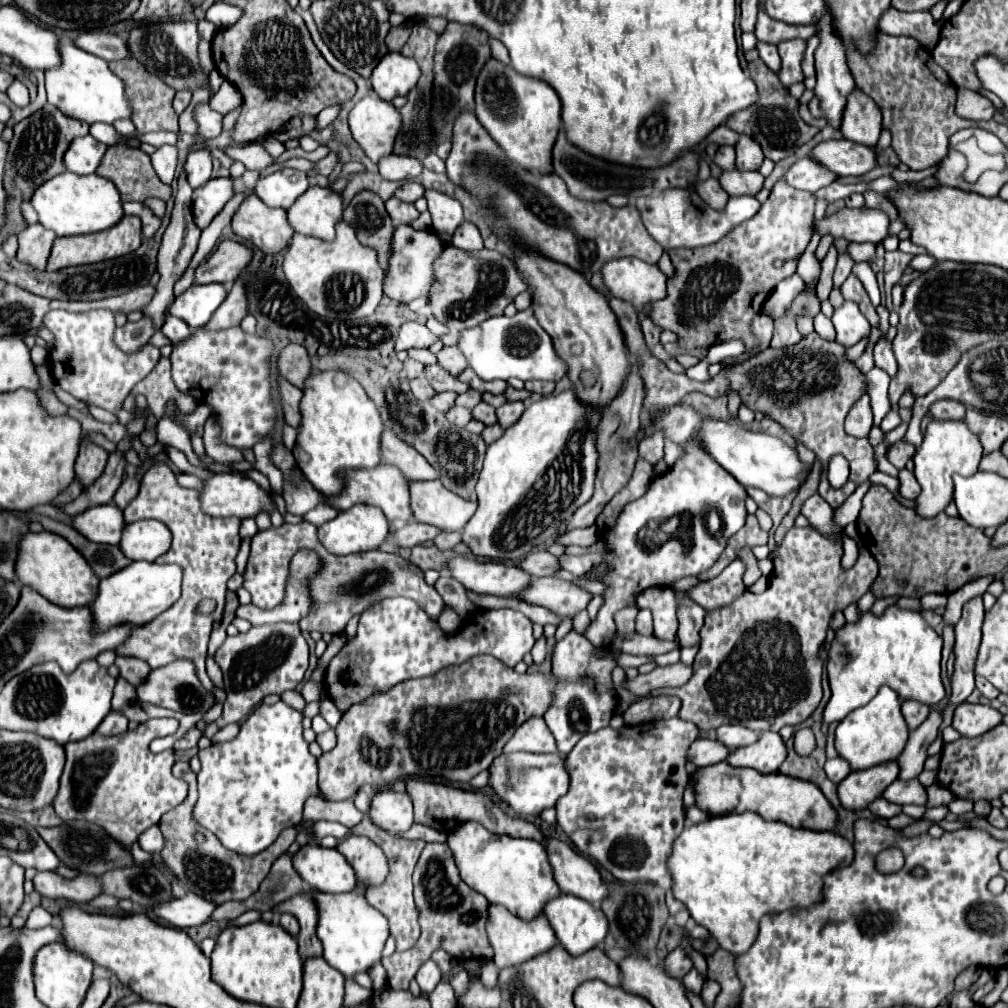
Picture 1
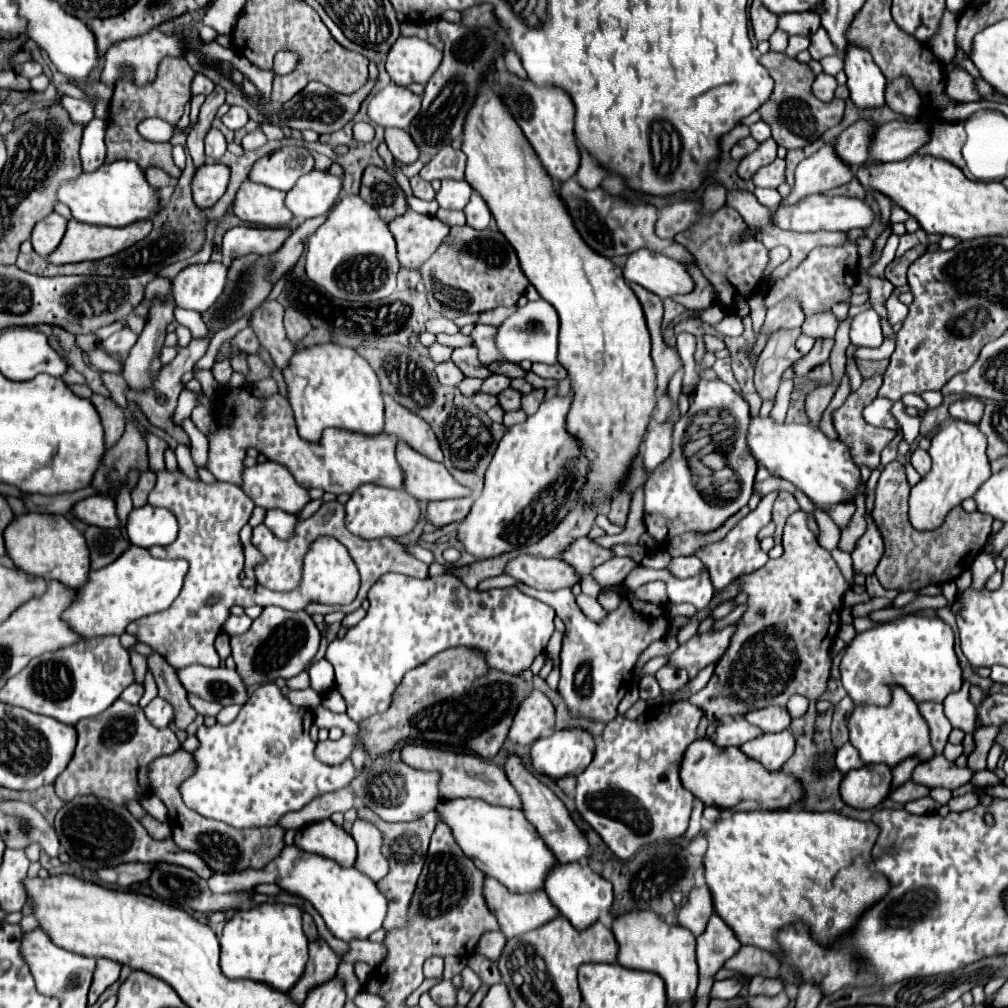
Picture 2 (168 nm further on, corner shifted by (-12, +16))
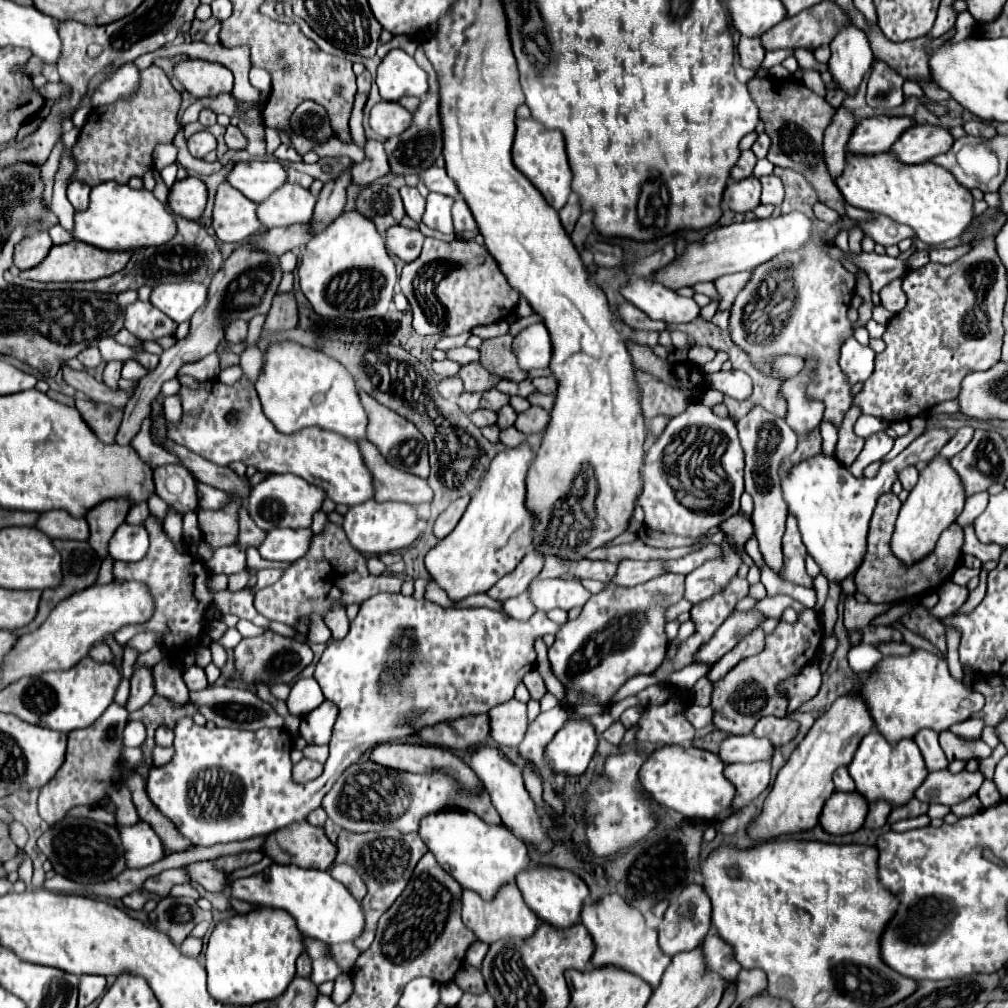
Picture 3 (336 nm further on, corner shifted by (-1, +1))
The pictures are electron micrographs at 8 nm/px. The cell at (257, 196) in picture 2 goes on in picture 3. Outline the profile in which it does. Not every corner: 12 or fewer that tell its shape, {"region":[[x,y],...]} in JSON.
{"region":[[217,189],[213,227],[225,243],[263,231],[257,203]]}

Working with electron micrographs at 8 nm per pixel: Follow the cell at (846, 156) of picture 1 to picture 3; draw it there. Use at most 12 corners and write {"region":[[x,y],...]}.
{"region":[[909,127],[889,151],[919,165],[949,151],[947,129]]}

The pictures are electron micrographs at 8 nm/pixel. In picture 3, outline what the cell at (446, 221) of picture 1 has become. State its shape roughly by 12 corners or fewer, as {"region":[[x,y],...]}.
{"region":[[429,193],[423,223],[453,233],[453,197]]}

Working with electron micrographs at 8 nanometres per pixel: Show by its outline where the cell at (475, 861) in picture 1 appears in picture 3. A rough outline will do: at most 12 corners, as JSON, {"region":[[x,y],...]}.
{"region":[[445,809],[419,835],[463,889],[491,901],[531,865],[503,825]]}

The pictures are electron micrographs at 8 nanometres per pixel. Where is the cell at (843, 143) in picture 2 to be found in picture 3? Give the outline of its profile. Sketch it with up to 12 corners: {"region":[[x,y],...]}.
{"region":[[905,117],[857,123],[847,155],[885,153],[913,125]]}

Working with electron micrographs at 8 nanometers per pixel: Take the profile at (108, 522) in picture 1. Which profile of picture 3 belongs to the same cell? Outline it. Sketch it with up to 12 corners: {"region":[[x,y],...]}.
{"region":[[67,511],[43,513],[37,529],[51,539],[89,539],[89,523]]}

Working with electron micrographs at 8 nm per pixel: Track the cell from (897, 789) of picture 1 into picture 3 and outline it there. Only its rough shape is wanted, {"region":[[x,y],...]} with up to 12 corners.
{"region":[[933,771],[915,797],[955,805],[977,793],[983,775]]}

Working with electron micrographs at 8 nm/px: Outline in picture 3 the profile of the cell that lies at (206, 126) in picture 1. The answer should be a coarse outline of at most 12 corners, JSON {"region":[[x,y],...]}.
{"region":[[229,125],[225,143],[229,149],[243,149],[245,141],[239,127]]}

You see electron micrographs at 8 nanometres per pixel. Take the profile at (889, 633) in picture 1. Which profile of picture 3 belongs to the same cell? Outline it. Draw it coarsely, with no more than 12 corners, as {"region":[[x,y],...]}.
{"region":[[925,649],[855,673],[891,743],[939,733],[985,703]]}

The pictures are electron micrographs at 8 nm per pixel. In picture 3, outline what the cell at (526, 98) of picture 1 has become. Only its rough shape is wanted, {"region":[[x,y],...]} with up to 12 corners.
{"region":[[515,121],[513,163],[561,209],[571,169],[561,131]]}

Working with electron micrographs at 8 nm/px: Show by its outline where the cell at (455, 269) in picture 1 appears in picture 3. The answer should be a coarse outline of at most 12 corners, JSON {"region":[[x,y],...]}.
{"region":[[427,239],[399,285],[419,335],[503,321],[519,301],[487,247]]}

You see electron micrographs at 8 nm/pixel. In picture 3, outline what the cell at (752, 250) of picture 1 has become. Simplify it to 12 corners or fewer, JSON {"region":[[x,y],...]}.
{"region":[[839,107],[825,131],[825,165],[833,179],[845,167],[845,143],[855,127]]}

